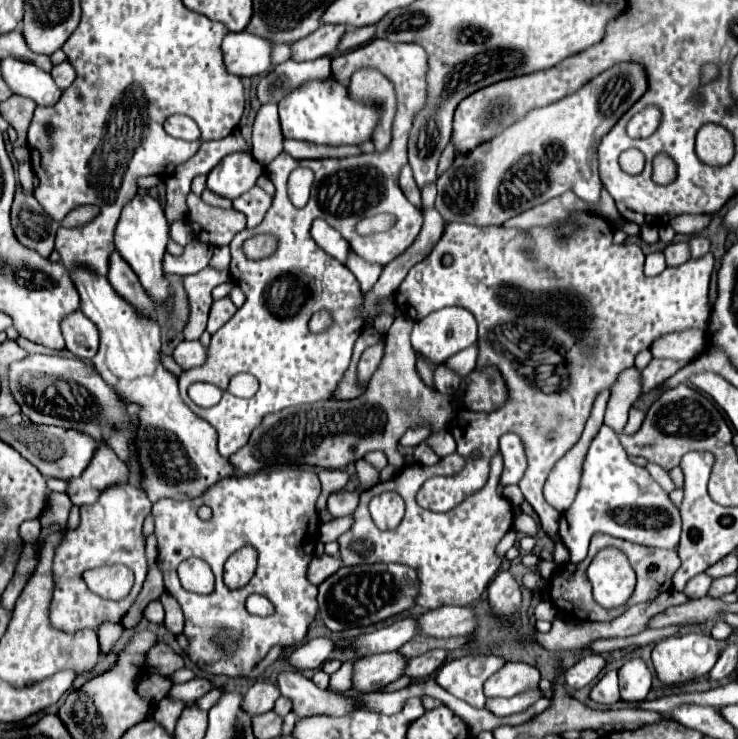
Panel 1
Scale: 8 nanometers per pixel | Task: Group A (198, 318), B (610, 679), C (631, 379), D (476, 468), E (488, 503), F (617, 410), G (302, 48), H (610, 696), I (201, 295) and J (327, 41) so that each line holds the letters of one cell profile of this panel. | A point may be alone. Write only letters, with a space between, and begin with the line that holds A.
A I
B H
C F
D
E
G J

